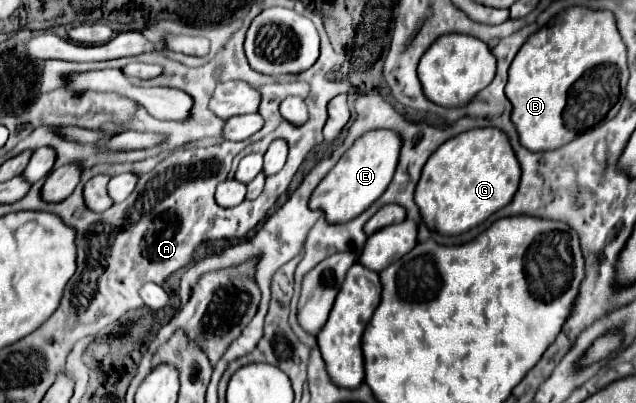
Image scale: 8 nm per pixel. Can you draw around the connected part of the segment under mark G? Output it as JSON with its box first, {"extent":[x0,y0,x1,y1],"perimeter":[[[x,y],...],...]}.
{"extent":[416,128,520,234],"perimeter":[[[474,128],[444,142],[426,162],[416,204],[430,230],[462,234],[504,208],[520,184],[520,164],[508,136],[498,128]]]}

